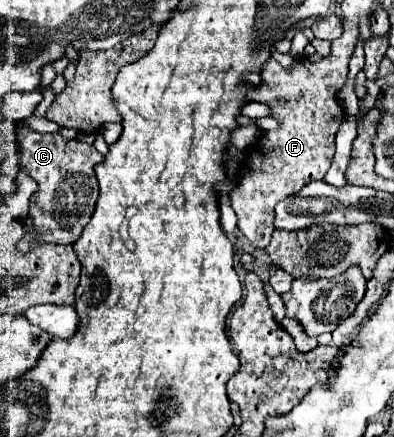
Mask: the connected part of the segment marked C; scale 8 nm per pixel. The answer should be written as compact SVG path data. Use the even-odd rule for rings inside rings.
M27 126L17 128L17 142L21 152L19 168L39 184L39 190L31 196L29 206L29 218L37 230L37 242L73 244L95 210L99 186L93 166L101 162L103 156L95 150L95 146L81 140L67 140L59 132L39 134Z

